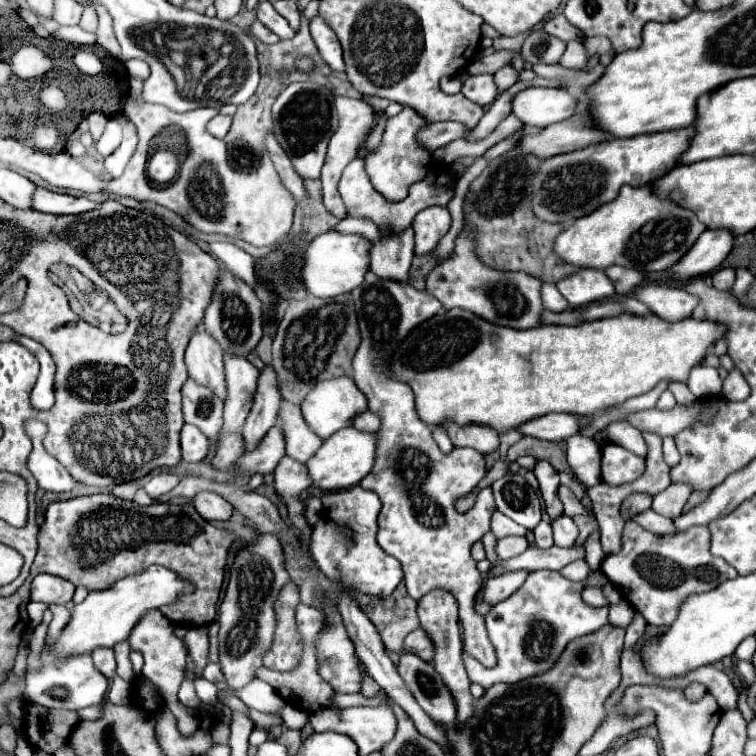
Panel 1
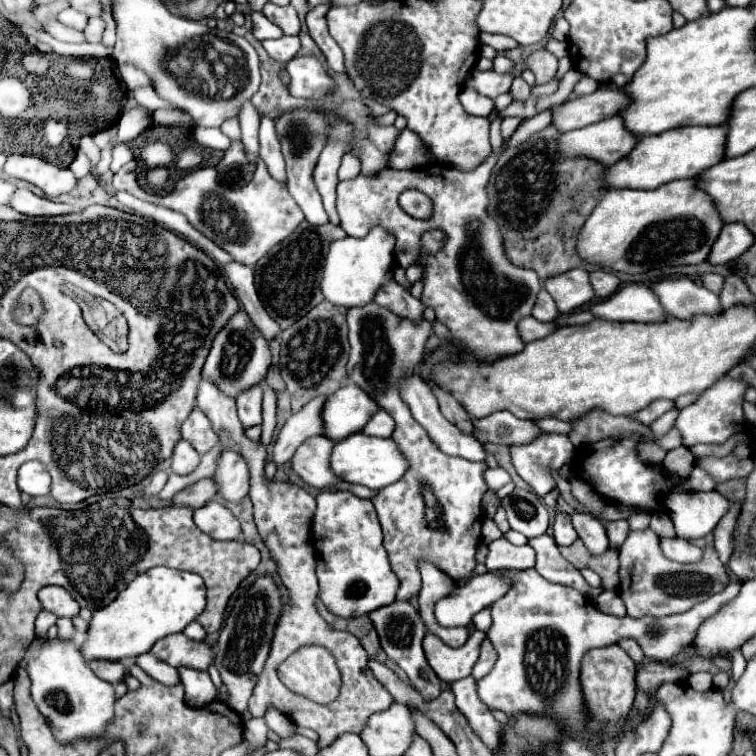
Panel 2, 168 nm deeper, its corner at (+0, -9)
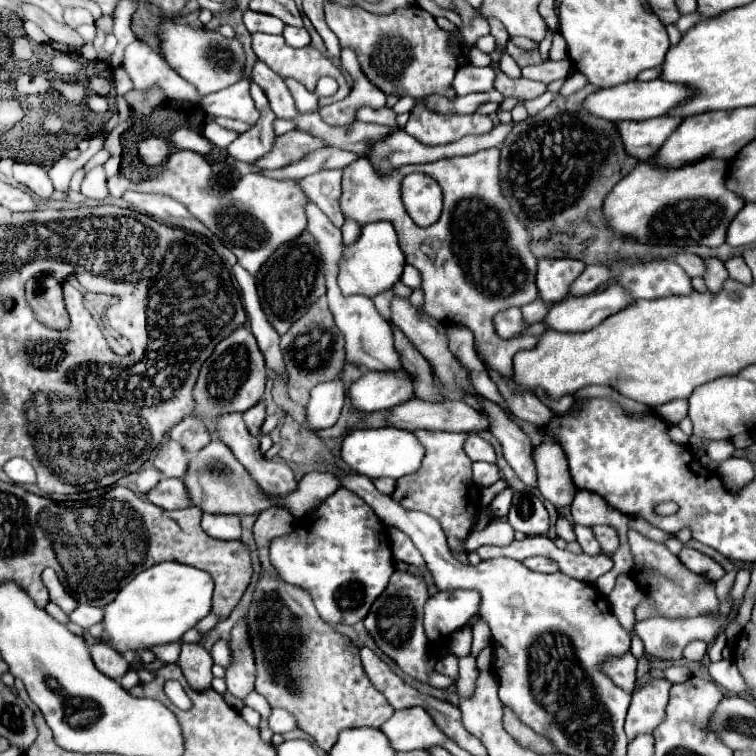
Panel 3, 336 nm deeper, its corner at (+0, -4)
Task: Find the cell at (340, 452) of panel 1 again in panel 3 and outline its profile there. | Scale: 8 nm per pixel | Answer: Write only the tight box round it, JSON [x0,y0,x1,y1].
[340,426,424,480]

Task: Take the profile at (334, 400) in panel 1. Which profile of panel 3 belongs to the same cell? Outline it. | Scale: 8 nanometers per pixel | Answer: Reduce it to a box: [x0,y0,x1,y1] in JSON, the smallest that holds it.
[348,372,414,412]

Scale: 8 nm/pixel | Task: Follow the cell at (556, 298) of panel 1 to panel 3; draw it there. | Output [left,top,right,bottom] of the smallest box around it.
[522,298,548,324]

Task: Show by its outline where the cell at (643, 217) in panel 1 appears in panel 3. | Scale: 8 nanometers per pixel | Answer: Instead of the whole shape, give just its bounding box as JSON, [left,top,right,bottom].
[602,158,744,248]

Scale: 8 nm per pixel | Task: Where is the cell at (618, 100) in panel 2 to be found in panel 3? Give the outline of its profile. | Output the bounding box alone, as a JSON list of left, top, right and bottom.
[584,80,692,120]

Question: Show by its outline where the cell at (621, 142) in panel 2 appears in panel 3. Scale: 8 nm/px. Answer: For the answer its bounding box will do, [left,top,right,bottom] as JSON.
[616,116,680,160]

